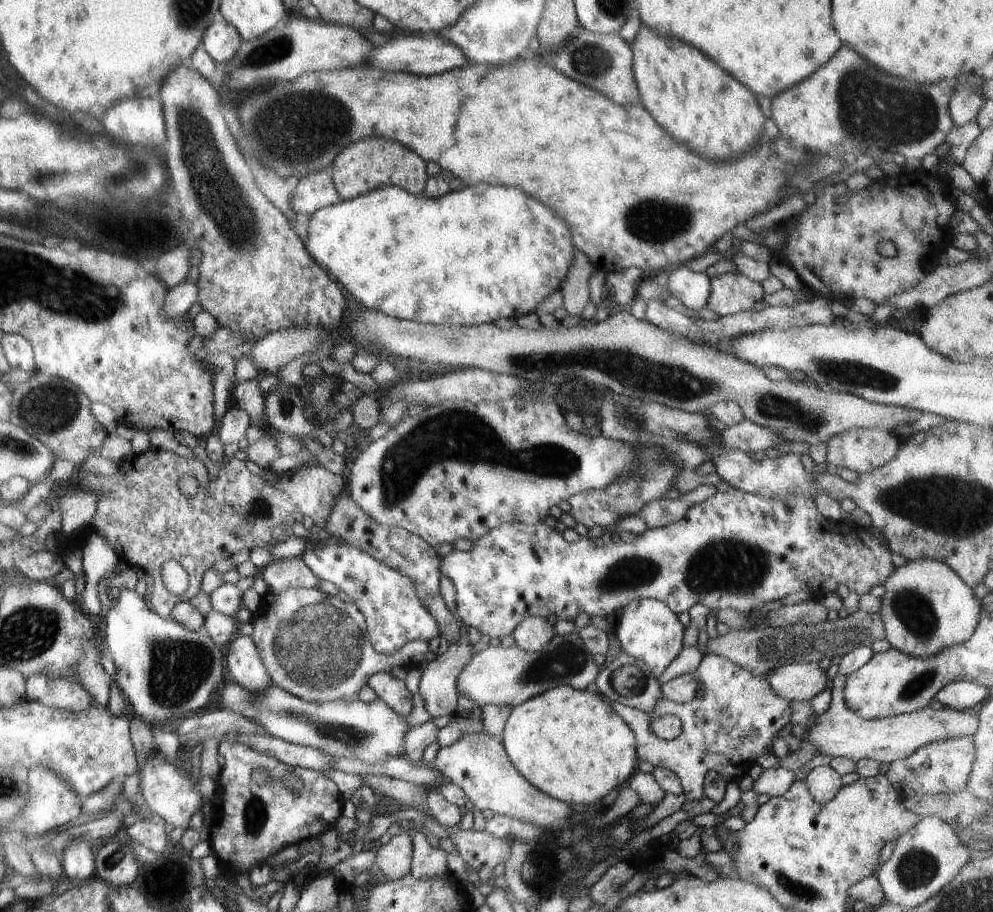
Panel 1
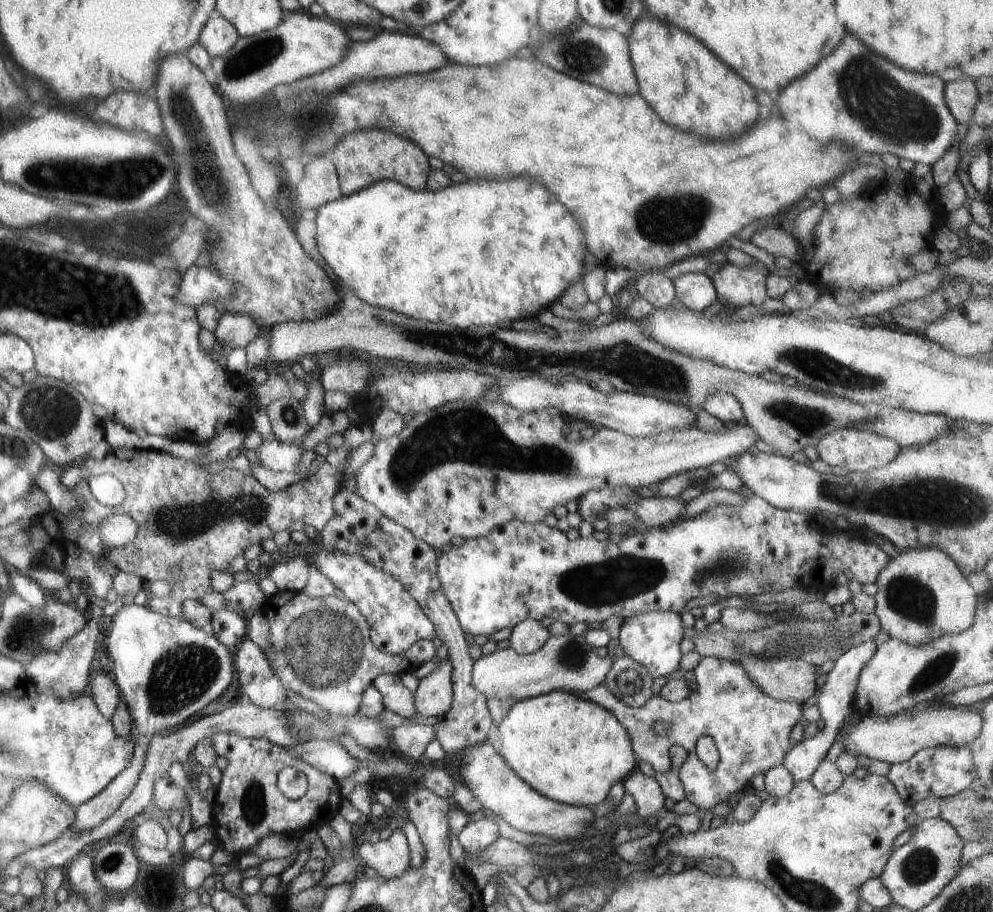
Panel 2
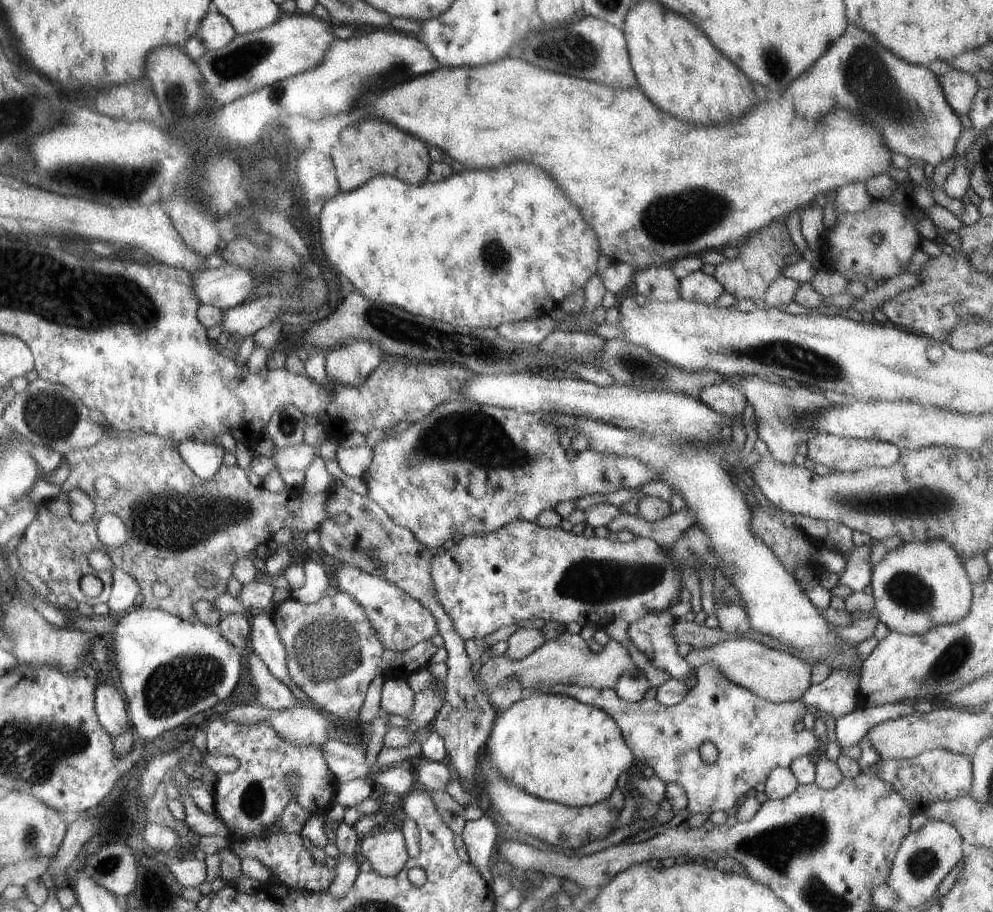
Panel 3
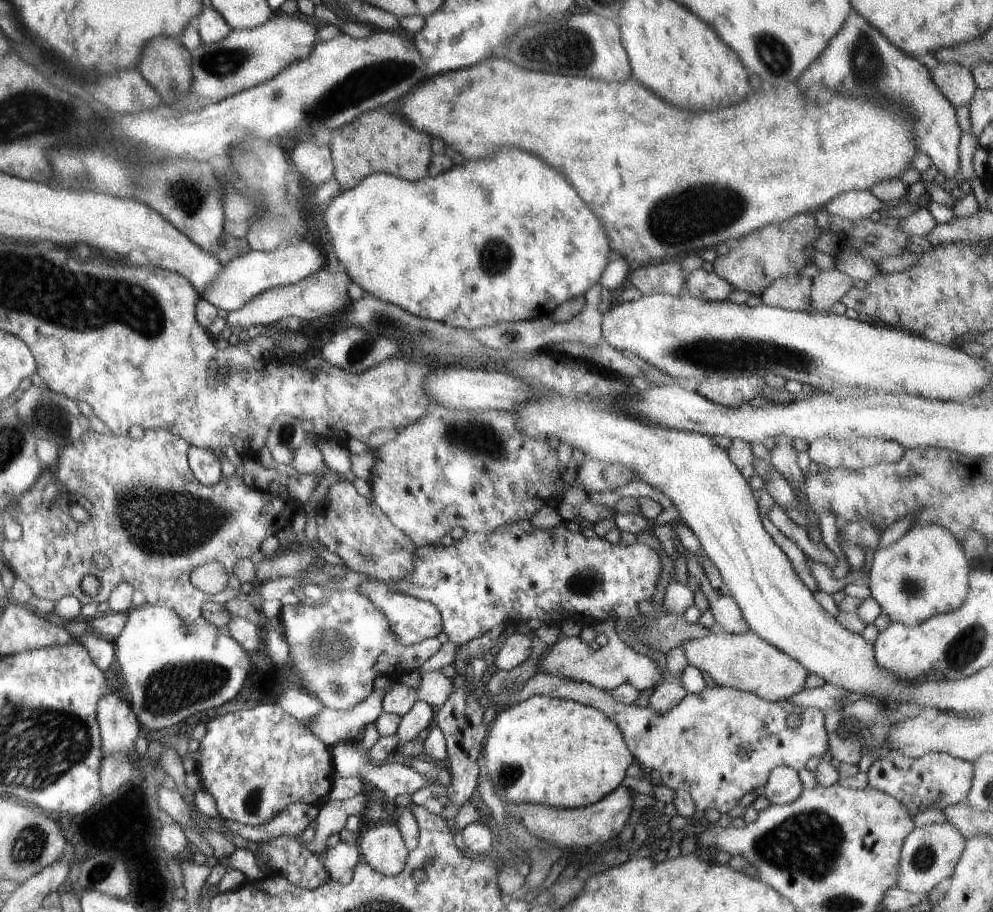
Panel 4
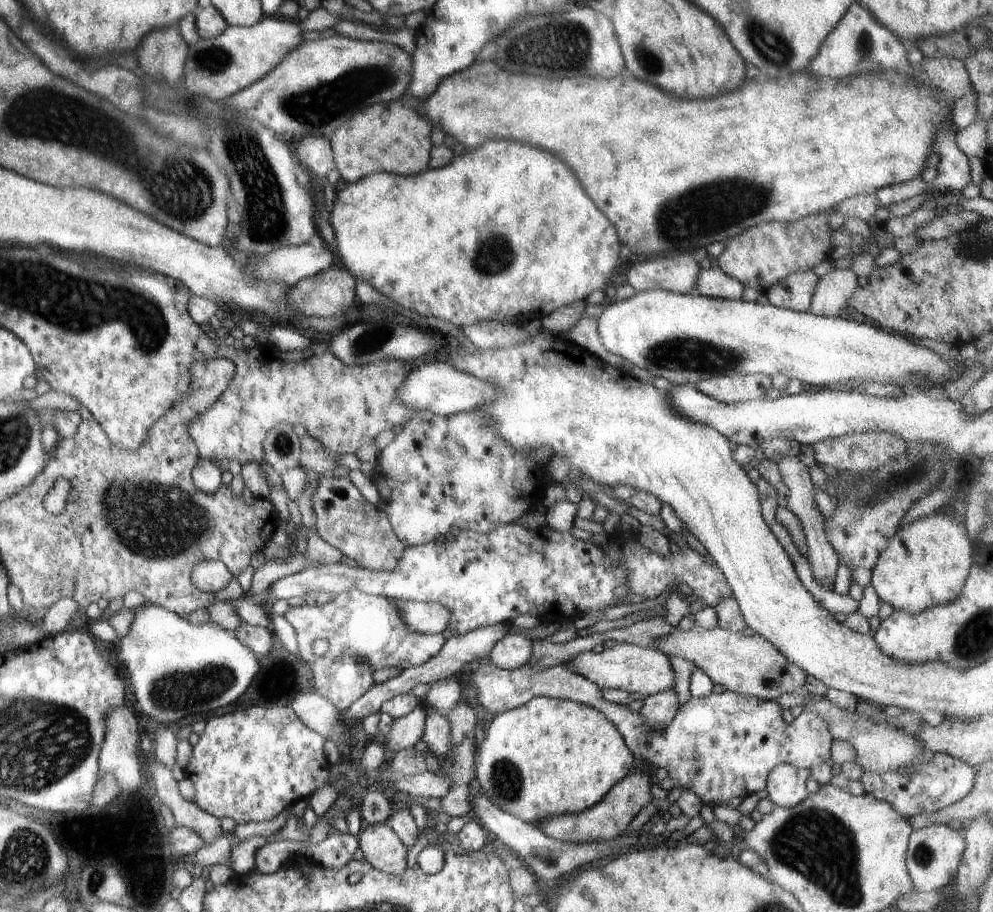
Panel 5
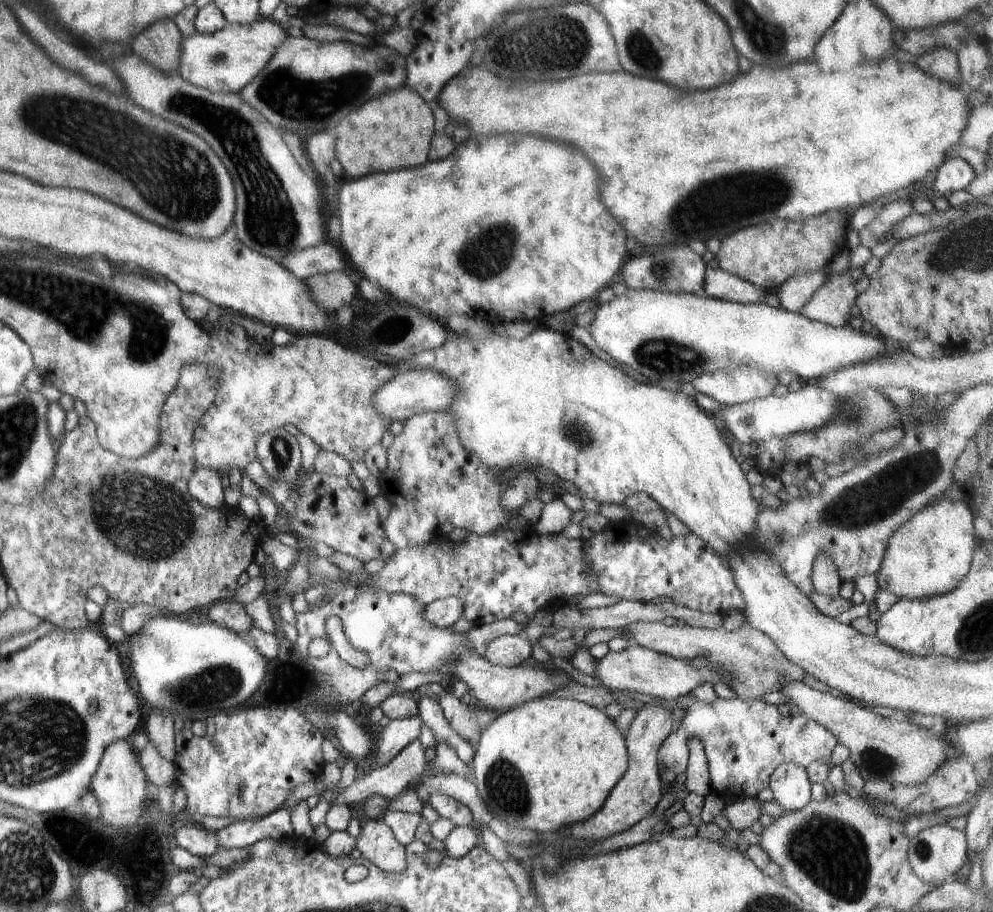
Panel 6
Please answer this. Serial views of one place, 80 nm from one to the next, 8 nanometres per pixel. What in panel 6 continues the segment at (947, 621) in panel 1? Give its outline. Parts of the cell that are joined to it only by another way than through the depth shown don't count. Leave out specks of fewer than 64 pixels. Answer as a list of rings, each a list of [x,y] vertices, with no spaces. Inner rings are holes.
[[[941,500],[936,504],[932,502],[900,525],[890,537],[882,564],[875,574],[878,586],[897,596],[900,601],[945,595],[953,591],[968,574],[976,544],[972,511],[968,503],[954,500]]]

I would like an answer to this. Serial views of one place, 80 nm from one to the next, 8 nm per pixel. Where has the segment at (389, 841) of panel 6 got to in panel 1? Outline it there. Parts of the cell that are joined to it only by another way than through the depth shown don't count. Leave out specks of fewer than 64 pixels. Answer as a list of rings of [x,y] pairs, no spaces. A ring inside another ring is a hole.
[[[394,829],[394,836],[386,846],[378,846],[374,864],[388,881],[399,880],[411,874],[412,840],[408,834]]]

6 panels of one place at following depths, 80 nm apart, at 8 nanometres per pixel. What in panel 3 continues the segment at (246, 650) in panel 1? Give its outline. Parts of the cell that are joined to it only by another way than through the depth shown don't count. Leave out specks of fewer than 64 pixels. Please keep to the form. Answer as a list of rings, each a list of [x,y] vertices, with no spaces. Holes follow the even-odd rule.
[[[256,651],[249,652],[246,662],[256,692],[256,704],[276,710],[300,707],[292,691],[268,670]]]

